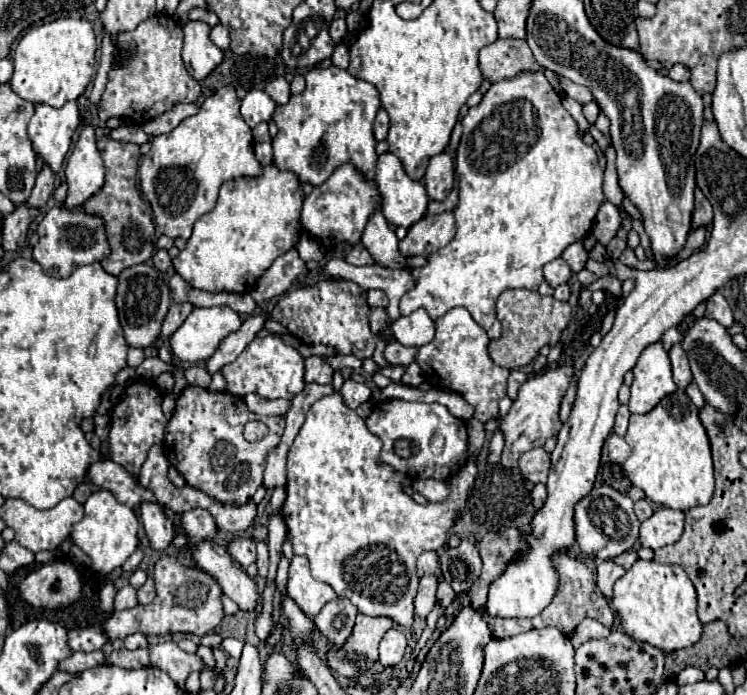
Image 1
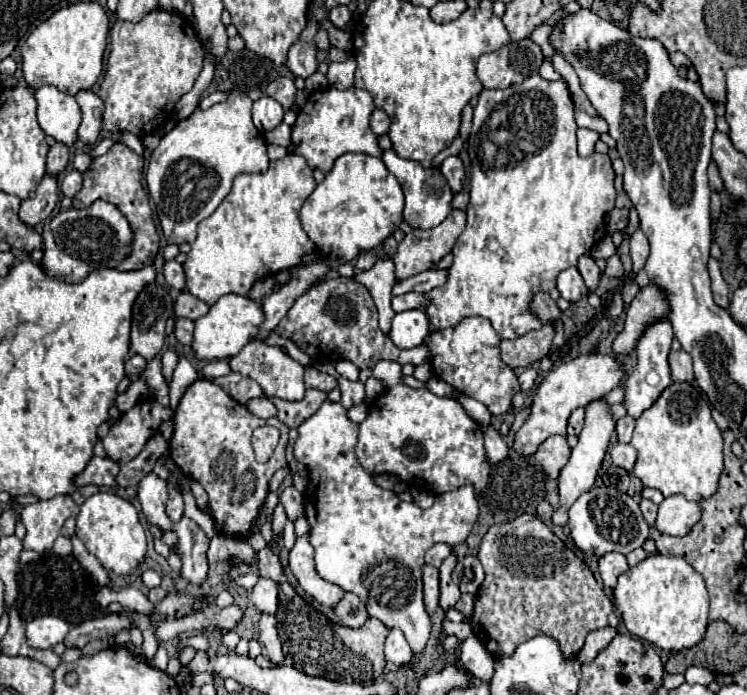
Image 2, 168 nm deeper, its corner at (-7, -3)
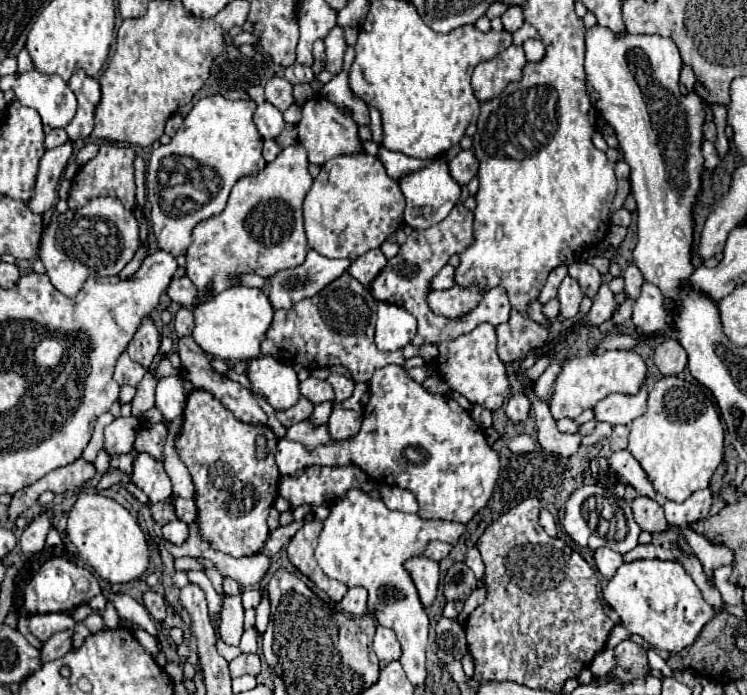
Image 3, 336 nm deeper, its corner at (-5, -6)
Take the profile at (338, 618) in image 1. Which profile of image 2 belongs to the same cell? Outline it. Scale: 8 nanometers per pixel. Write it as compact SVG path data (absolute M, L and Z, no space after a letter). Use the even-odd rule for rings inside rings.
M346 593L342 597L342 601L334 607L334 611L336 611L340 623L346 627L362 627L368 619L364 603L354 593Z

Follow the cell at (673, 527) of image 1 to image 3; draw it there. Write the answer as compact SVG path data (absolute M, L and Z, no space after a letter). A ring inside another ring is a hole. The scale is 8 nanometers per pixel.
M706 488L706 490L694 492L686 502L680 502L680 504L668 500L664 504L664 516L666 516L668 524L688 528L694 522L704 520L710 512L710 506L712 506L712 494Z

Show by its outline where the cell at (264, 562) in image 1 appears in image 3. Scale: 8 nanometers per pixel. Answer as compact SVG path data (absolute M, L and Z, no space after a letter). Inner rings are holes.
M262 592L262 600L256 606L256 628L258 628L258 632L266 630L268 620L270 620L270 602L268 602L268 594Z

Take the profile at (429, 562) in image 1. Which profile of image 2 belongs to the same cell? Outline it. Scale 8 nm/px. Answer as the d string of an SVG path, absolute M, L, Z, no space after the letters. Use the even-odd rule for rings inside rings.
M436 543L436 545L432 545L432 547L428 549L428 553L426 553L426 563L434 565L434 567L440 567L440 563L450 555L450 551L452 551L450 545L446 545L446 543Z

